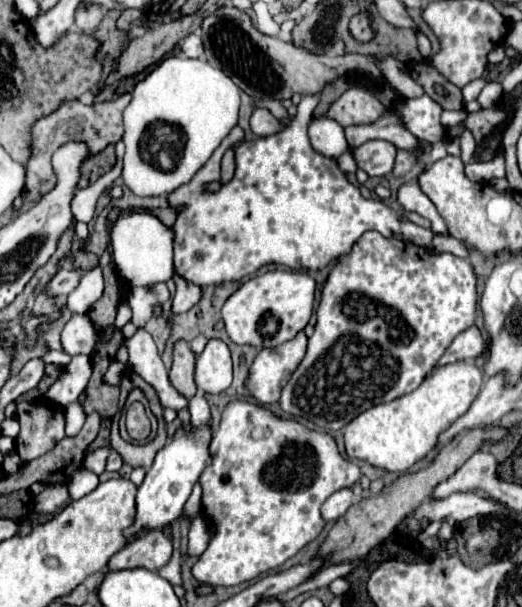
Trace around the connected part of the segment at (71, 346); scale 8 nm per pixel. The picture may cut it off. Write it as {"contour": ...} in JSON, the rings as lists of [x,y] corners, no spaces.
{"contour":[[[87,314],[71,316],[71,320],[65,324],[65,328],[61,332],[63,350],[71,356],[75,356],[75,354],[89,356],[93,352],[97,340],[99,340],[97,326],[93,324],[93,320]]]}

